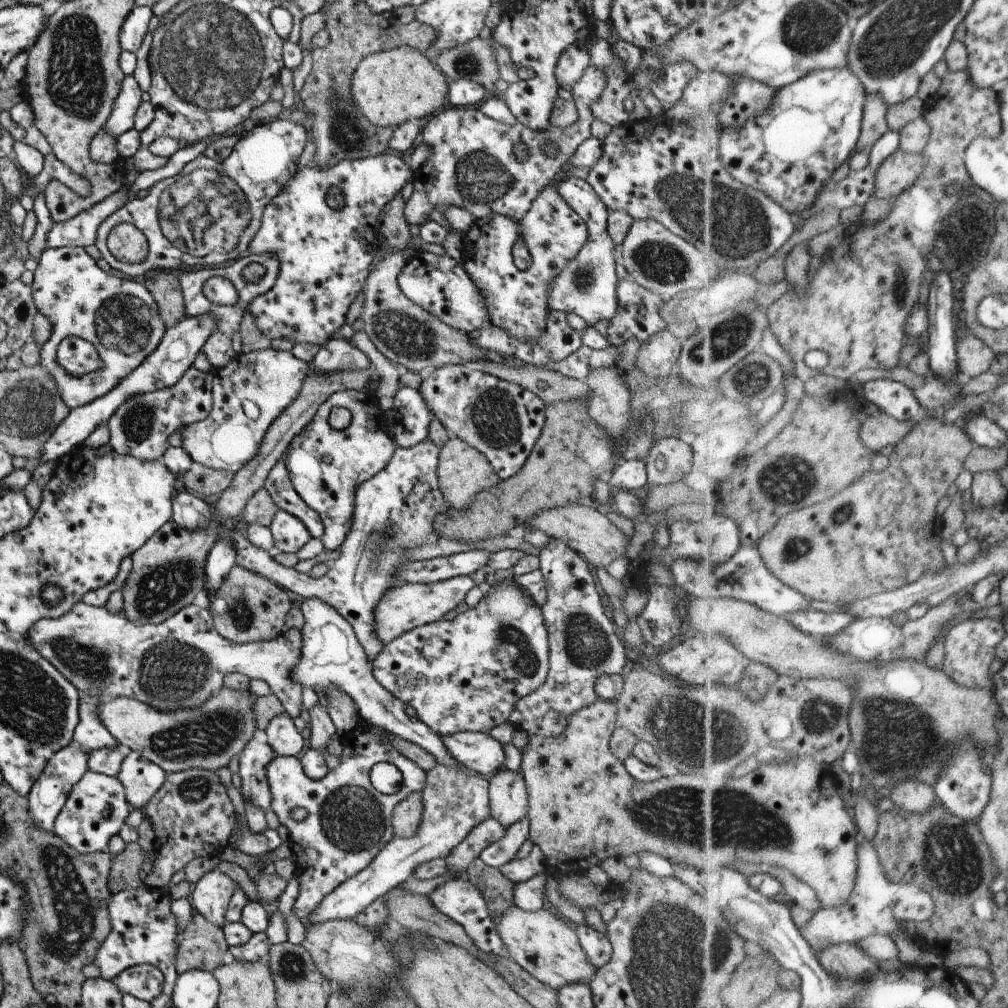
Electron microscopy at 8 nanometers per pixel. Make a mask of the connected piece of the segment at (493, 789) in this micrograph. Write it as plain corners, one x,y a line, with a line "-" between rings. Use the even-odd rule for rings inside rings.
502,768
488,781
492,818
508,828
527,816
529,794
521,772

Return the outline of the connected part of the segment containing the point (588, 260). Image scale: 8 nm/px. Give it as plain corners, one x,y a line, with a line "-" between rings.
566,176
558,183
557,191
562,200
586,223
588,238
578,256
566,263
561,273
552,279
548,289
549,308
552,311
577,314
588,327
592,327
600,321
612,320
619,309
615,244
607,231
607,206
587,180

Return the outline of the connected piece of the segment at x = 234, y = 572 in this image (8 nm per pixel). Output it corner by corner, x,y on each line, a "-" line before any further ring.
234,565
221,587
208,595
208,610
214,628
225,639
233,643
255,643
275,639
284,632
286,614
292,608
292,600
286,589
274,584
266,577

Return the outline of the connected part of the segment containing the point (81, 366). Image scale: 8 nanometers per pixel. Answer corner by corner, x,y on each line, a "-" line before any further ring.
66,337
60,342
57,361
74,376
84,376
101,367
96,347
91,342
78,337

